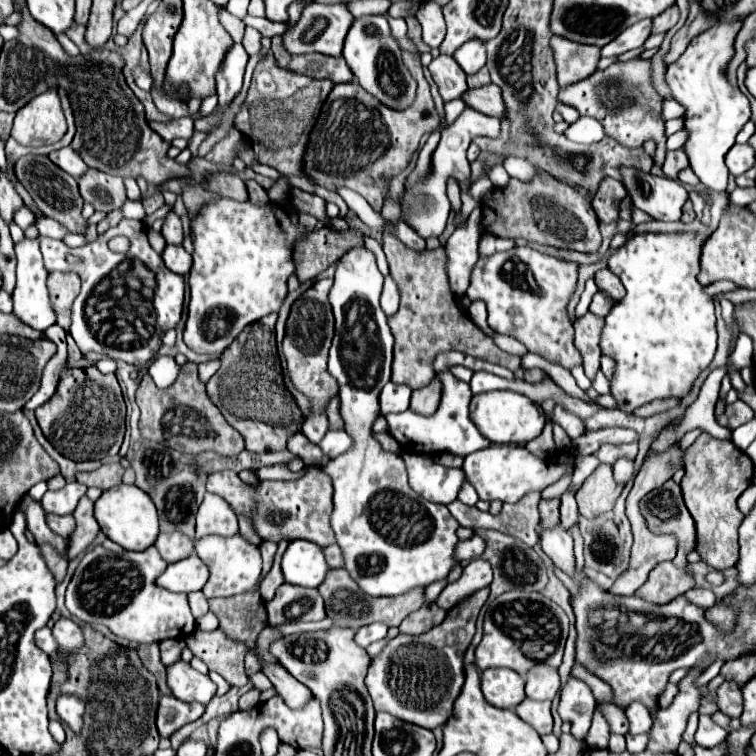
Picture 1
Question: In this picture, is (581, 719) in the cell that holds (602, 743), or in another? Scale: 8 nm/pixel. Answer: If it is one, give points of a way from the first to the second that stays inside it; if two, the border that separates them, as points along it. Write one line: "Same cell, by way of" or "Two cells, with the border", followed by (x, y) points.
Two cells, with the border (585, 741), (586, 735), (590, 730), (593, 721), (593, 716), (596, 710)

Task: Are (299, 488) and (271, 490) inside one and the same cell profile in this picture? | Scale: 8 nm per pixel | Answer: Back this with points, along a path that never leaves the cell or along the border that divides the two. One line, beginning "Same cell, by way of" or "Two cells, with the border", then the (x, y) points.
Same cell, by way of (299, 490)

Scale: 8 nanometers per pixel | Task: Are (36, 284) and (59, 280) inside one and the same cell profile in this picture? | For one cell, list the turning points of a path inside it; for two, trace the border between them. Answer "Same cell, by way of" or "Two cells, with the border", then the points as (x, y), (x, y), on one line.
Two cells, with the border (49, 274), (48, 278), (46, 279), (46, 285), (49, 289), (50, 303), (53, 305), (54, 313), (56, 314), (56, 323)

